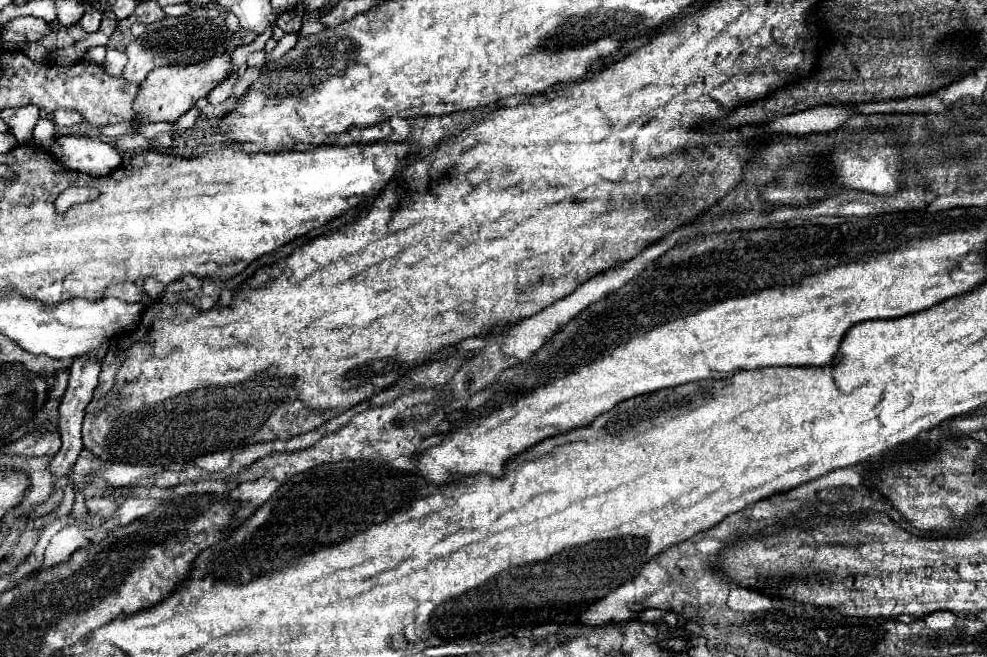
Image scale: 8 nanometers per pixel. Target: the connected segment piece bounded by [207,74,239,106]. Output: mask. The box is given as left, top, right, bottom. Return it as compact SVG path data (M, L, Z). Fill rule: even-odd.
M231 74L227 80L223 80L209 96L207 96L207 100L213 104L213 106L217 106L217 104L221 104L221 102L225 102L231 94L233 94L233 86L235 86L235 82L237 82L237 74Z

